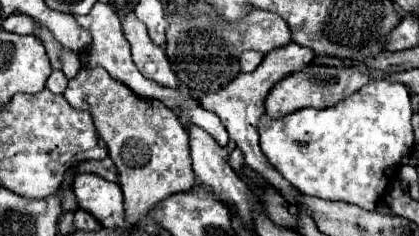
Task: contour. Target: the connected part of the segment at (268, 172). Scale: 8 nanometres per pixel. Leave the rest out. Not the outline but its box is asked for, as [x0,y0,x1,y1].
[192,42,314,204]

